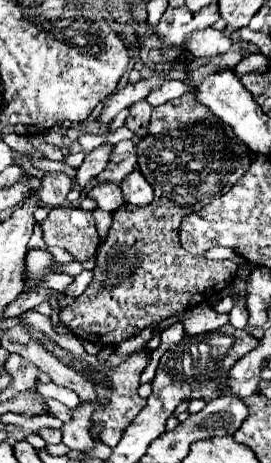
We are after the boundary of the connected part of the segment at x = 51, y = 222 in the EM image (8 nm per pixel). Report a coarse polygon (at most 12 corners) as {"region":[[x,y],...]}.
{"region":[[52,208],[42,222],[46,246],[78,262],[100,246],[92,212]]}

